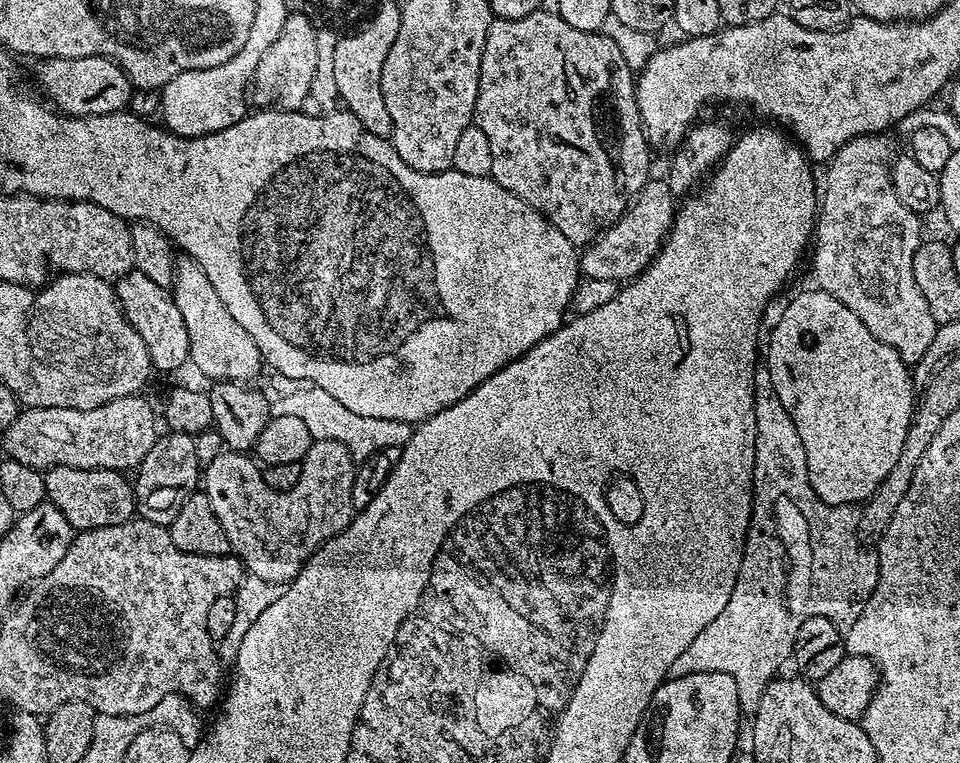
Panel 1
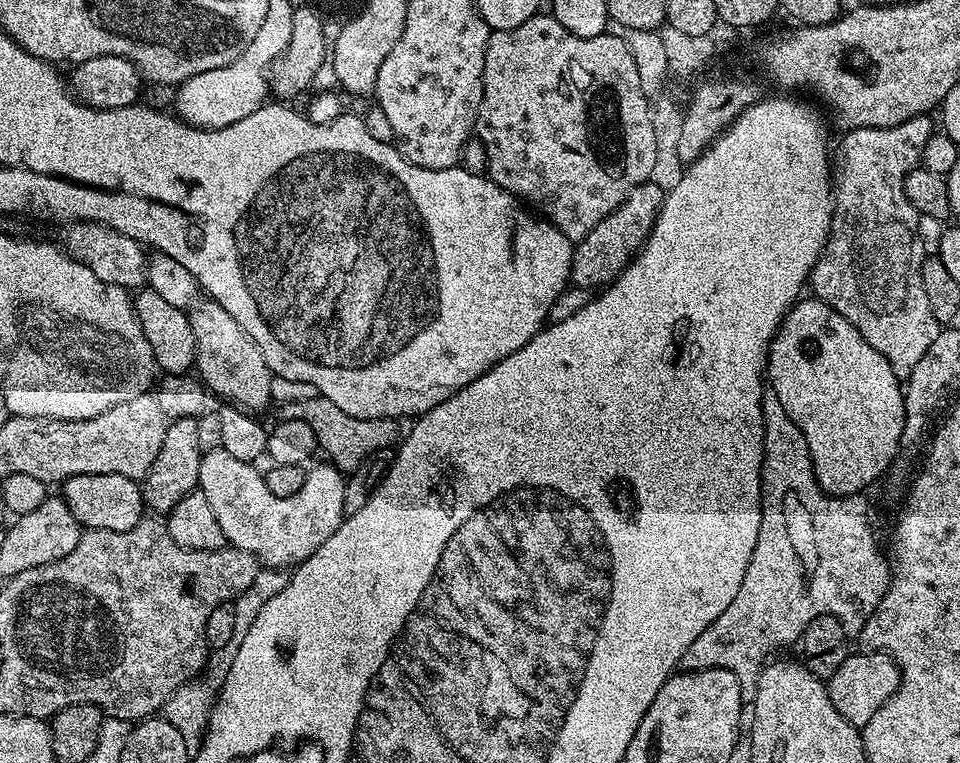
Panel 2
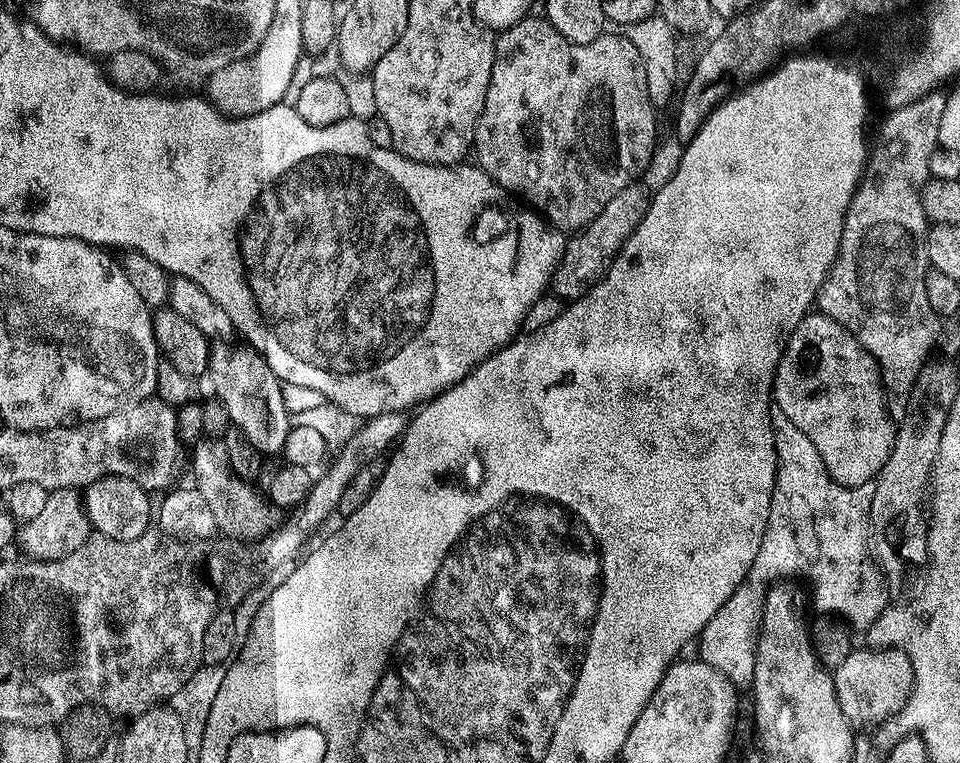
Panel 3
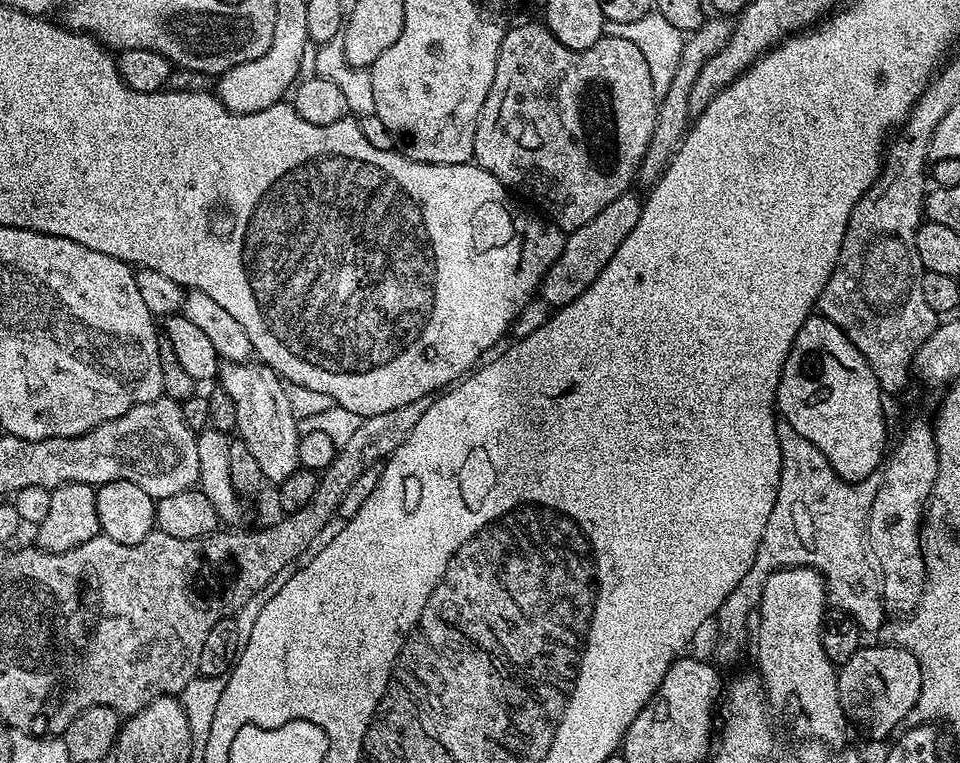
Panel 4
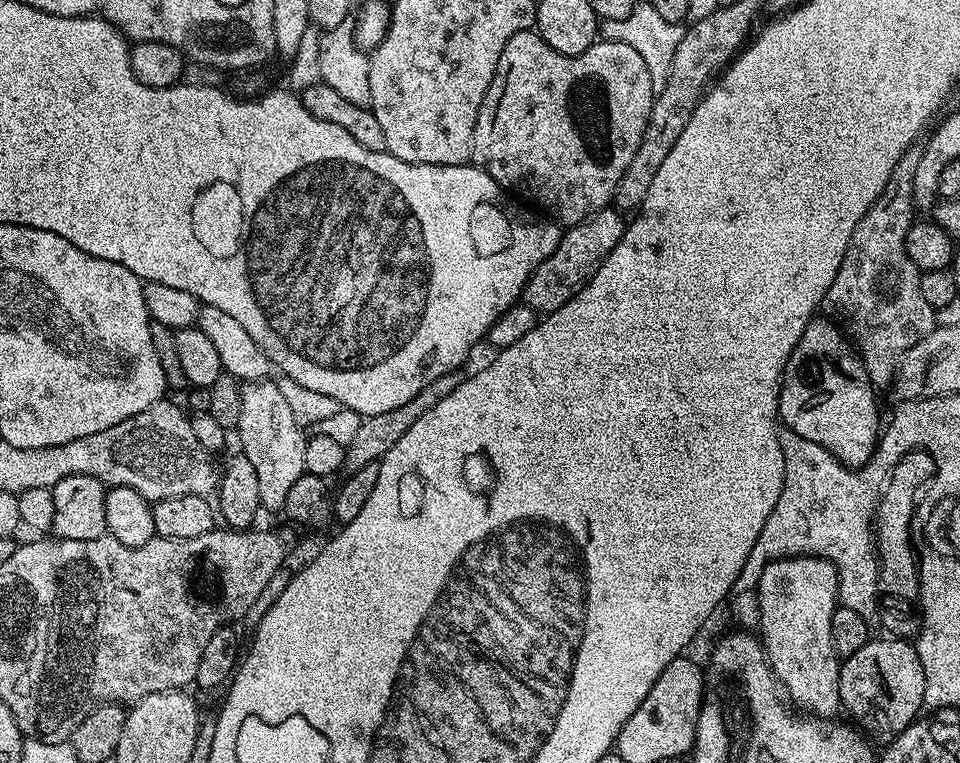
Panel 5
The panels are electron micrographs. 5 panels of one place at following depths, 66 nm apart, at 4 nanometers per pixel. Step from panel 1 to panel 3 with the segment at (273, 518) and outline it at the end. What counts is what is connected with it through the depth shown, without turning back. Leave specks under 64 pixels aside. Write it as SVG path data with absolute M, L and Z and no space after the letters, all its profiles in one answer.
M201 439L192 452L192 476L194 486L206 498L210 511L214 513L217 529L225 537L245 542L263 540L268 536L268 508L270 504L263 495L260 496L251 488L249 481L243 476L234 474L230 466L230 458L226 454L223 439Z

